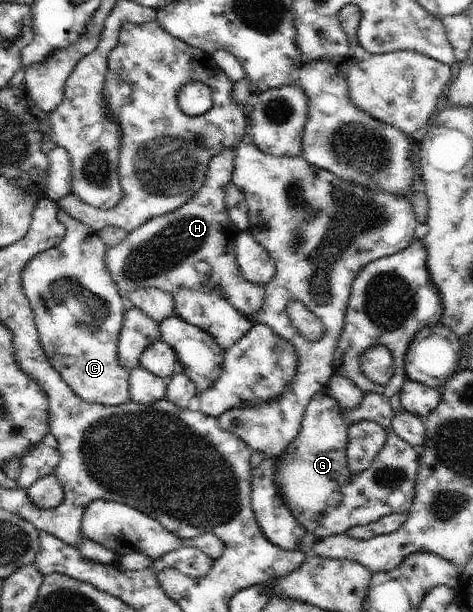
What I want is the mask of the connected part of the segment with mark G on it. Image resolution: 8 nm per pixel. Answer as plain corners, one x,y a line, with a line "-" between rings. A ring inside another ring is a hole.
326,386
322,387
310,399
296,439
278,457
274,479
290,513
318,540
343,534
352,527
378,521
393,513
408,512
414,501
421,456
419,449
394,433
394,409
386,395
366,393
362,403
348,411
342,409
328,391
-
364,420
380,423
388,437
372,465
362,475
352,475
346,461
349,429

